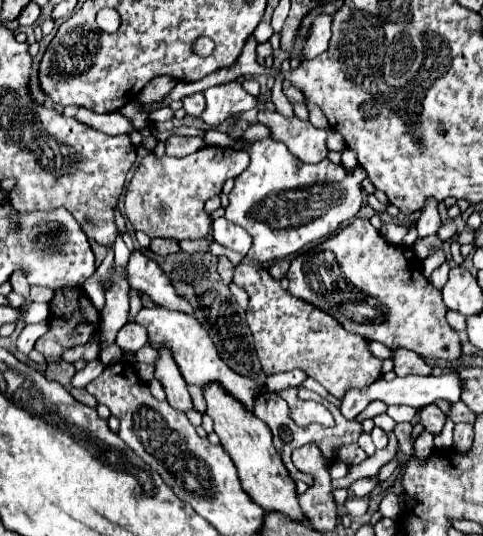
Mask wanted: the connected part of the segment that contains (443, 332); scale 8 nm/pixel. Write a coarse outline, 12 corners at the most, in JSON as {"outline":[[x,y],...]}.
{"outline":[[368,219],[292,259],[288,291],[346,331],[462,357],[422,261]]}

